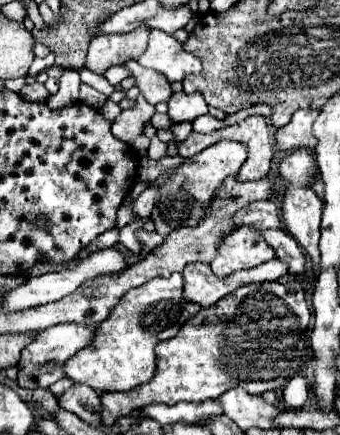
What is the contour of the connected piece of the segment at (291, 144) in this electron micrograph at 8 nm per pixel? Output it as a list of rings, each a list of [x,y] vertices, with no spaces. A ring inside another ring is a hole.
[[[299,109],[297,113],[293,113],[291,121],[285,127],[277,129],[275,133],[279,151],[289,151],[297,147],[315,147],[317,137],[311,131],[315,117],[317,109]]]

